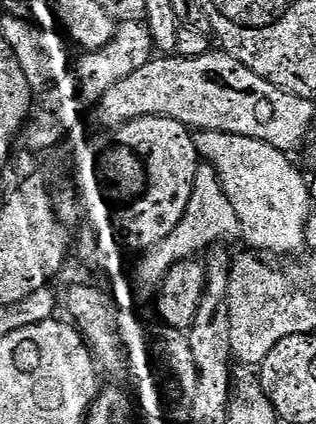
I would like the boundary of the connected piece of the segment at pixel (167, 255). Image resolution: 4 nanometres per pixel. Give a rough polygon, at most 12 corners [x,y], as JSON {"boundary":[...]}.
{"boundary":[[199,163],[180,224],[141,257],[138,278],[155,287],[171,267],[222,237],[239,218],[217,172]]}

